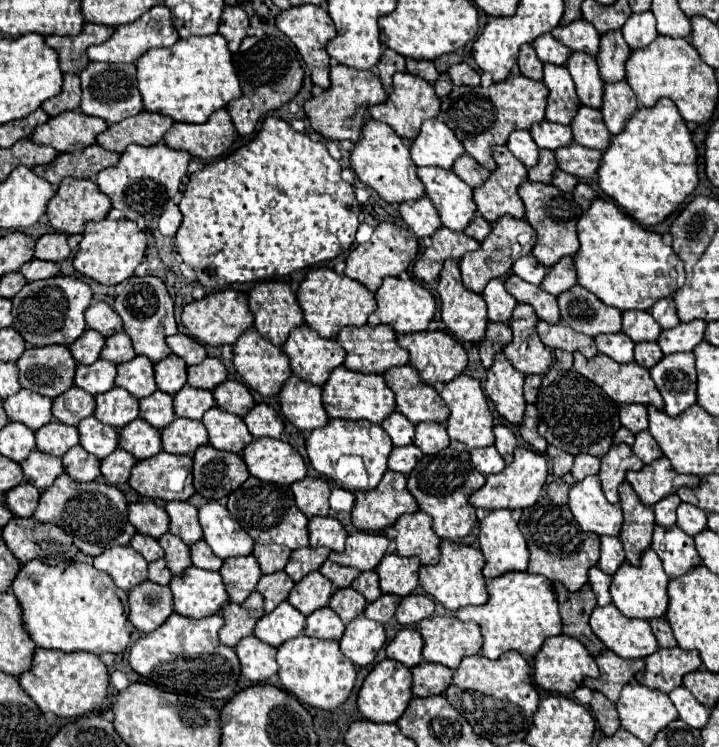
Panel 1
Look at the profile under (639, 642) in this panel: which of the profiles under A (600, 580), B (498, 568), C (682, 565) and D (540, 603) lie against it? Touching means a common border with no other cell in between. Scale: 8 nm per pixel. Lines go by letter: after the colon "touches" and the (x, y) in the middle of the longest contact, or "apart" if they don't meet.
A: touches (604, 605)
B: apart
C: apart
D: apart

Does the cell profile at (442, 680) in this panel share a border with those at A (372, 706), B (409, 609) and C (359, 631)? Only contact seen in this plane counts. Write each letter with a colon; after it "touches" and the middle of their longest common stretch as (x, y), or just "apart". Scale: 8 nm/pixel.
A: touches (411, 683)
B: apart
C: apart

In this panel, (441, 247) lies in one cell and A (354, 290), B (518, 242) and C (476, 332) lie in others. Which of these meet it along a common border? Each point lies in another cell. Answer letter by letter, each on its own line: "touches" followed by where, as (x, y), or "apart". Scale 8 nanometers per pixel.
A: apart
B: touches (471, 252)
C: touches (443, 266)

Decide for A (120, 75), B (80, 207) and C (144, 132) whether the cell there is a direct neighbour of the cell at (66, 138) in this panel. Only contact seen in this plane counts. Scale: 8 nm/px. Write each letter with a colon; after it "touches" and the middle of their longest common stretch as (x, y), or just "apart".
A: touches (94, 115)
B: apart
C: touches (101, 133)

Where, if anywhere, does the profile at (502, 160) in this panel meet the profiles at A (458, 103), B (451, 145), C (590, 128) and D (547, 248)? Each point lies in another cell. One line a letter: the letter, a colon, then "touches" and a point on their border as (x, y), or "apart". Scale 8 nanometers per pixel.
A: touches (493, 157)
B: apart
C: apart
D: touches (521, 199)

